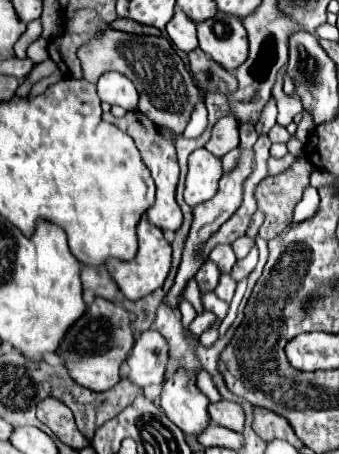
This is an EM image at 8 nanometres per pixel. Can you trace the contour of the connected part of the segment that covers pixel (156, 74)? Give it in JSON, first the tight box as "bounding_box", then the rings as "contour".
{"bounding_box":[78,28,202,134],"contour":[[[106,28],[100,38],[94,38],[80,48],[78,58],[82,62],[84,78],[92,84],[96,84],[98,78],[110,70],[128,76],[140,94],[138,110],[146,114],[152,122],[172,130],[174,134],[184,132],[194,104],[202,96],[182,58],[176,54],[174,46],[164,36],[138,36]]]}

